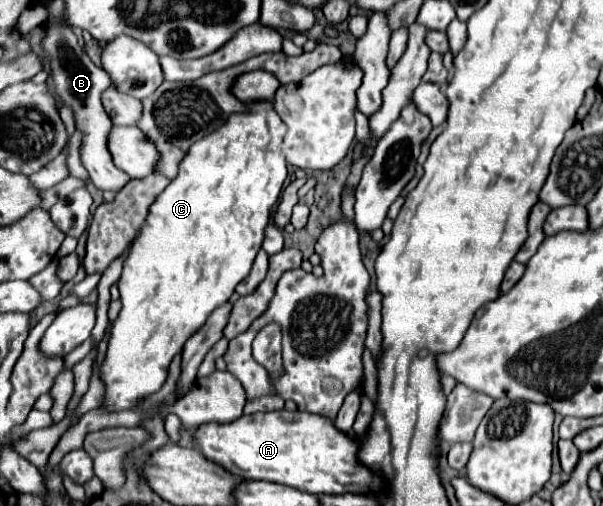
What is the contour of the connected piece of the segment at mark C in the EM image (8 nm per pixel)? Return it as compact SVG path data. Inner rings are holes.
M253 102L251 114L231 114L227 126L215 130L191 146L179 164L177 178L155 198L149 216L123 262L119 278L121 312L109 328L107 352L99 364L99 378L105 386L103 410L137 410L141 402L155 394L167 380L171 360L185 342L207 322L211 312L229 302L235 286L251 272L253 260L265 240L269 214L287 178L285 156L281 152L285 126L271 102Z

